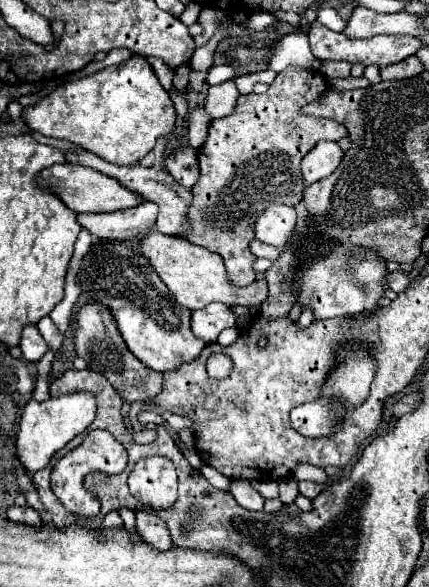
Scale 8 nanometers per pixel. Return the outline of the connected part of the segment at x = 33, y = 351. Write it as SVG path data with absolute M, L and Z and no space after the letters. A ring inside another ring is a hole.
M25 326L23 328L23 336L21 336L19 348L21 348L23 358L27 362L39 362L43 358L43 354L49 350L49 346L43 340L43 336L39 334L37 326Z

